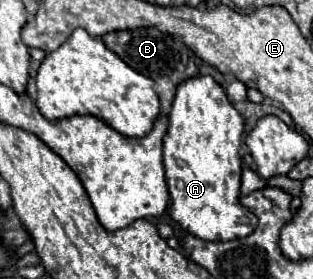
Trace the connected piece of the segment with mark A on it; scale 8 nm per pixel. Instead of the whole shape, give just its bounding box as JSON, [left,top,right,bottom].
[163,75,257,241]

